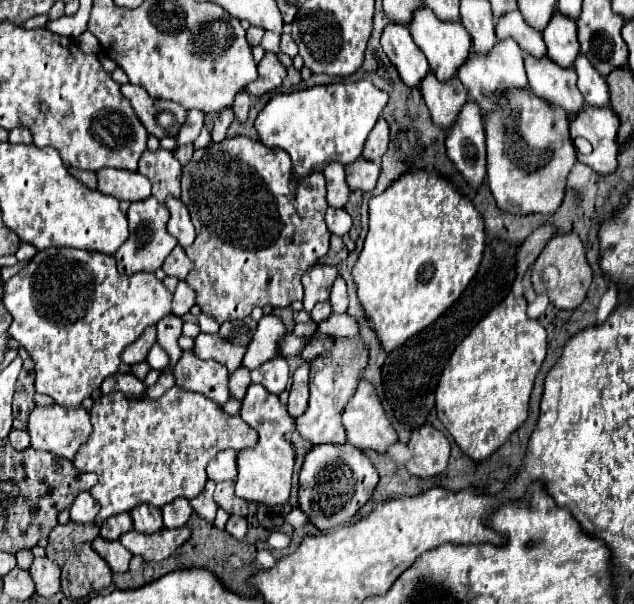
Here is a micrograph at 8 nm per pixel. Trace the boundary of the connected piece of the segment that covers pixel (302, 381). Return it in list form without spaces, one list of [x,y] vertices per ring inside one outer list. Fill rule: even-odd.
[[[302,365],[292,375],[288,413],[294,419],[300,417],[300,415],[304,415],[304,411],[306,411],[306,403],[308,403],[308,373],[310,373],[310,365]]]

